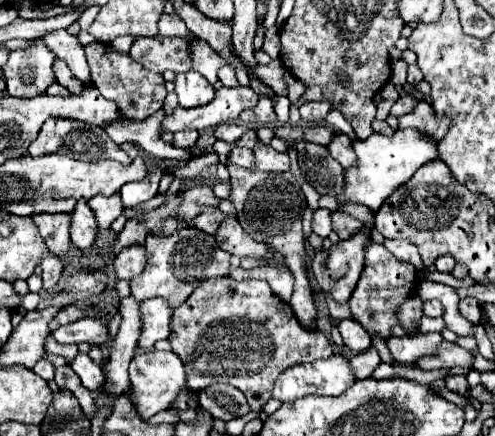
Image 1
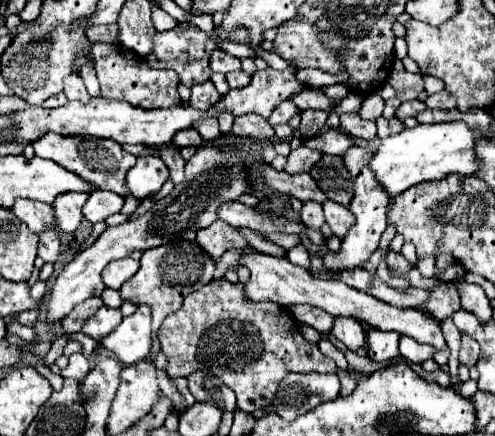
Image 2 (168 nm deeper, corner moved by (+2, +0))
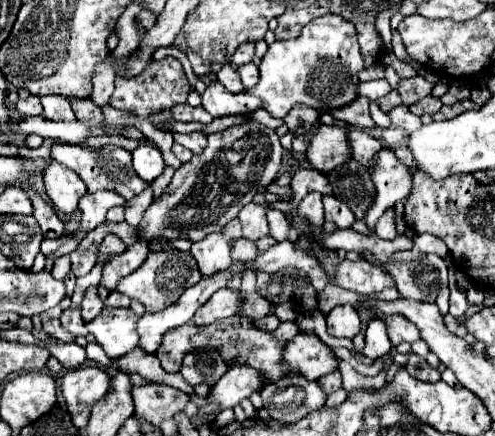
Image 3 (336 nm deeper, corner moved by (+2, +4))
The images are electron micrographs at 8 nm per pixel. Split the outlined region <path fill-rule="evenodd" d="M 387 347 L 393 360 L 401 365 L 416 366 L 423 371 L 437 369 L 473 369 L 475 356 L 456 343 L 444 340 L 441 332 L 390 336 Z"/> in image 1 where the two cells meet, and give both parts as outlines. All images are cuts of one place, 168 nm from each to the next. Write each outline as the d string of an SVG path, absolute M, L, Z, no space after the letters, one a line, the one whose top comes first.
M419 332L405 337L390 336L386 344L395 362L401 365L416 366L419 359L436 354L443 340L441 332Z
M443 340L436 354L430 357L423 357L416 363L416 367L423 371L433 371L437 369L453 369L463 367L463 369L474 368L475 356L472 352L463 349L456 343Z

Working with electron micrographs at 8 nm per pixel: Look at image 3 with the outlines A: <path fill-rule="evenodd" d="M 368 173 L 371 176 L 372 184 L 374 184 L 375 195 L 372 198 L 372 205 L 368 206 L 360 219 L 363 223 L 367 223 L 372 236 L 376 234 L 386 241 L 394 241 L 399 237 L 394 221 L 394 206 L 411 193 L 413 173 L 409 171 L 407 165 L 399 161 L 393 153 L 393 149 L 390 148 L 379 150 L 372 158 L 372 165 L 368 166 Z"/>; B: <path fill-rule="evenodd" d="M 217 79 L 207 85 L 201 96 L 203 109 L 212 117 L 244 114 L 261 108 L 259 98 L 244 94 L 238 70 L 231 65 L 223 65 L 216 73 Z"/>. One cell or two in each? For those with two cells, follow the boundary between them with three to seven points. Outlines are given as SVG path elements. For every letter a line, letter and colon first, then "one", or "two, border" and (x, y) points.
A: two, border (393, 207), (391, 206), (374, 224), (374, 231), (376, 233)
B: two, border (216, 80), (231, 92), (242, 93)

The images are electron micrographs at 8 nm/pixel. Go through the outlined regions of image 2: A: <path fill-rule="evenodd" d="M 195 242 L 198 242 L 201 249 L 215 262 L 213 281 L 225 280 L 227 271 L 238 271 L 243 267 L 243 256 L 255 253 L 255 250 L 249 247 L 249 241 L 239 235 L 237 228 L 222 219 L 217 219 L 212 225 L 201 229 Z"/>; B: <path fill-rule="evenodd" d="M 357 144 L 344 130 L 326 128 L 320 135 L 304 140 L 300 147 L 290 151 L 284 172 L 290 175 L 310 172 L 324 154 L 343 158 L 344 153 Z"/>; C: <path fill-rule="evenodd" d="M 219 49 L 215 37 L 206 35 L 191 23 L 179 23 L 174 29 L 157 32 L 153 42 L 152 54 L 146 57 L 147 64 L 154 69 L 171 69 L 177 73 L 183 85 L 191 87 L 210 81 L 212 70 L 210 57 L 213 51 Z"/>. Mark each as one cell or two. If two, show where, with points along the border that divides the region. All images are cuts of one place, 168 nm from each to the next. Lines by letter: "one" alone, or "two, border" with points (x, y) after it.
A: two, border (248, 247), (231, 248), (215, 262)
B: two, border (302, 145), (305, 144), (310, 148), (318, 148), (323, 154)
C: one

